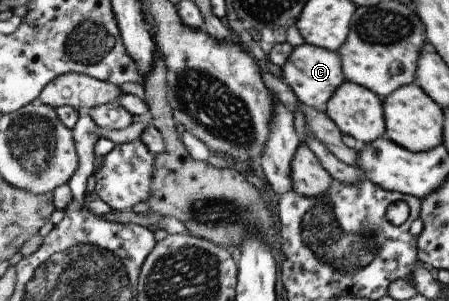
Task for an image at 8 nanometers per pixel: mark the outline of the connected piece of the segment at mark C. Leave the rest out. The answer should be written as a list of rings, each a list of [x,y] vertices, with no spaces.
[[[309,43],[300,44],[292,50],[291,56],[282,67],[282,76],[303,104],[323,112],[326,112],[329,101],[346,79],[344,63],[338,52]]]

